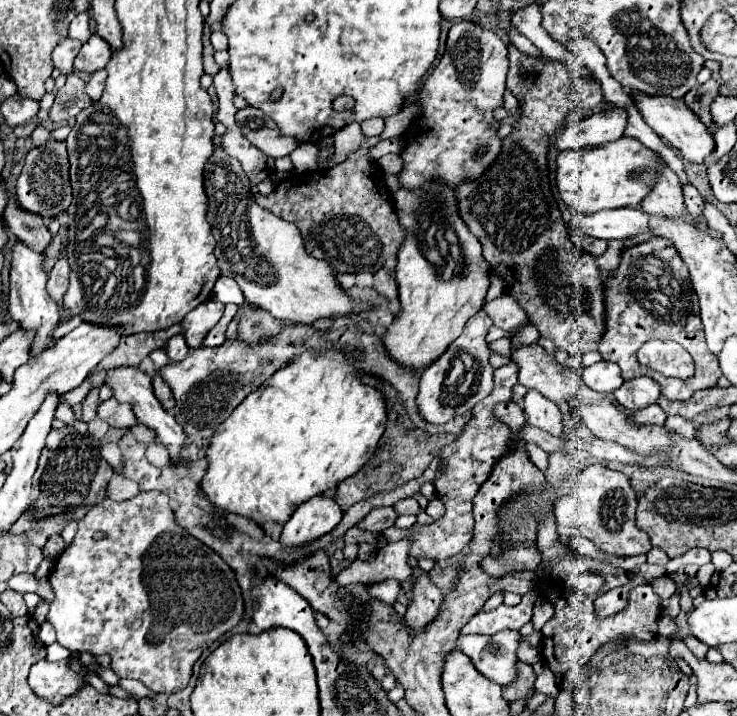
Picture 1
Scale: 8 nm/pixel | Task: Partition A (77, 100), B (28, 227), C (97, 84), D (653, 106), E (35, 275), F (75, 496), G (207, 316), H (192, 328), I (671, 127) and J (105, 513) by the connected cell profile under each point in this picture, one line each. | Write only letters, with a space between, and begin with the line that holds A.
A
B
C
D I
E
F
G H
J

